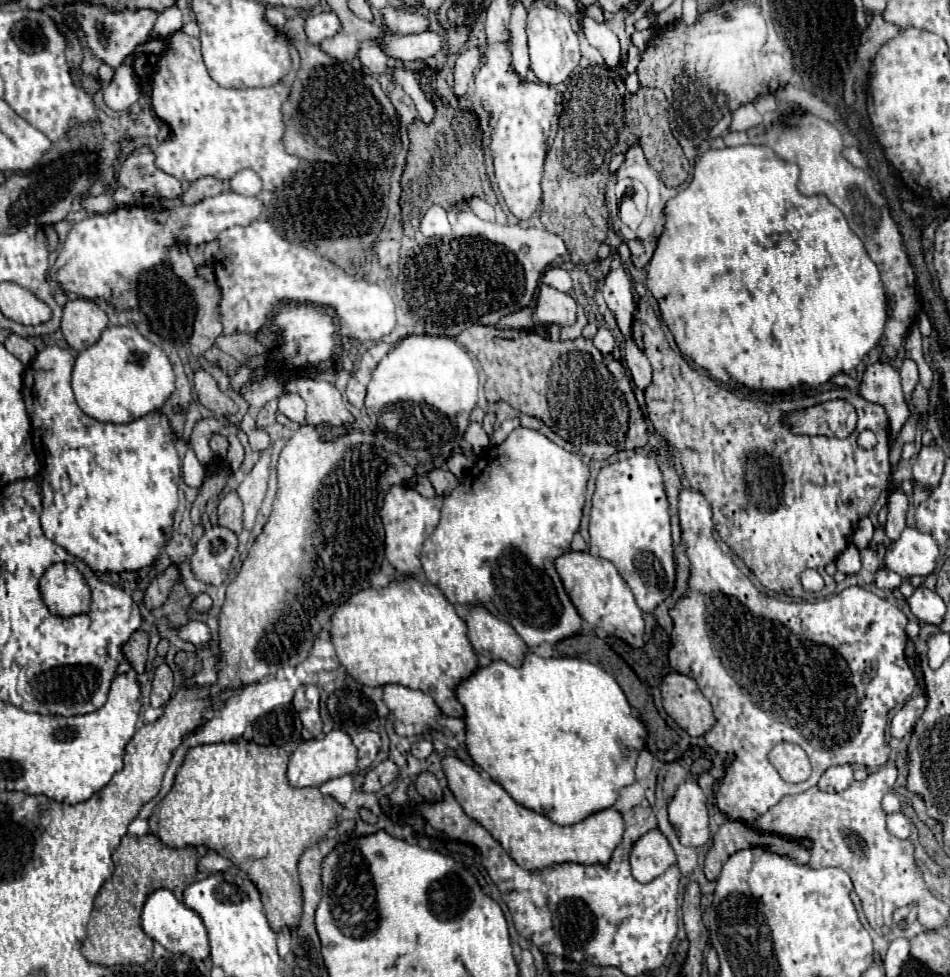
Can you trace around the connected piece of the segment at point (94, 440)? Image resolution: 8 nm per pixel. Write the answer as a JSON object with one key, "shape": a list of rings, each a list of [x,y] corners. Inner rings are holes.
{"shape":[[[46,346],[24,370],[22,398],[32,424],[34,450],[42,466],[42,530],[52,542],[84,560],[92,570],[124,572],[152,566],[168,536],[178,534],[181,523],[187,520],[187,503],[178,501],[183,495],[179,485],[184,481],[170,422],[162,412],[150,412],[128,424],[96,422],[74,400],[70,386],[72,366],[74,356],[68,350]]]}

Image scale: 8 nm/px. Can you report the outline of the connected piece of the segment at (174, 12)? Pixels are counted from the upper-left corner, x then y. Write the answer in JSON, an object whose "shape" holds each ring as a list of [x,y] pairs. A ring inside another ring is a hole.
{"shape":[[[170,6],[164,12],[160,12],[160,16],[156,20],[156,26],[152,30],[152,36],[154,38],[168,36],[168,34],[174,34],[180,28],[182,28],[182,12],[178,10],[178,6]]]}

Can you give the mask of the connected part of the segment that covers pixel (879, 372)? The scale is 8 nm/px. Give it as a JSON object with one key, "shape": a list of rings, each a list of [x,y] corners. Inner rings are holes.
{"shape":[[[880,362],[866,366],[862,384],[860,384],[860,396],[868,402],[874,402],[886,408],[886,416],[890,422],[888,442],[892,446],[892,440],[896,440],[900,428],[906,424],[910,416],[898,370],[892,364],[880,364]]]}

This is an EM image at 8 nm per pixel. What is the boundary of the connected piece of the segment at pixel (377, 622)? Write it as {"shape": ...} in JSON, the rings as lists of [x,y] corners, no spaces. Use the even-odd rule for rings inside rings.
{"shape":[[[402,576],[382,590],[360,590],[346,600],[332,616],[332,642],[340,664],[354,680],[368,686],[400,684],[422,690],[434,698],[446,716],[464,716],[464,706],[456,698],[456,688],[478,670],[478,658],[468,640],[466,622],[434,584],[422,584],[412,576]]]}

